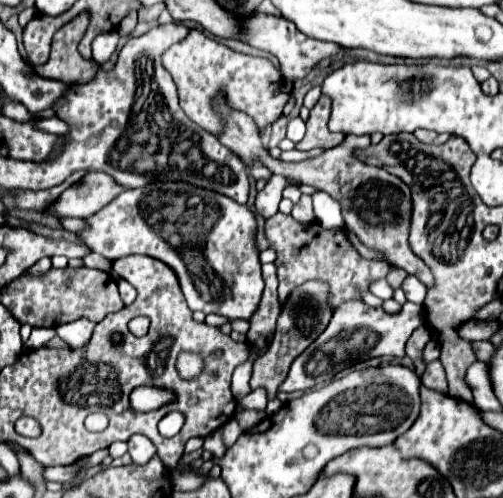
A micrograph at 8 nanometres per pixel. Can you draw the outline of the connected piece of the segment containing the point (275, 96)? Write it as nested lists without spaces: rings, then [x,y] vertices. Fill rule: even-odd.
[[[190,29],[180,43],[174,43],[168,51],[164,51],[162,63],[178,87],[182,111],[188,115],[188,119],[212,135],[220,135],[226,127],[224,115],[214,109],[214,103],[220,95],[230,109],[252,117],[258,131],[274,125],[282,117],[282,109],[290,97],[288,93],[276,93],[284,79],[270,59],[238,53],[228,45],[208,37],[200,29]]]

